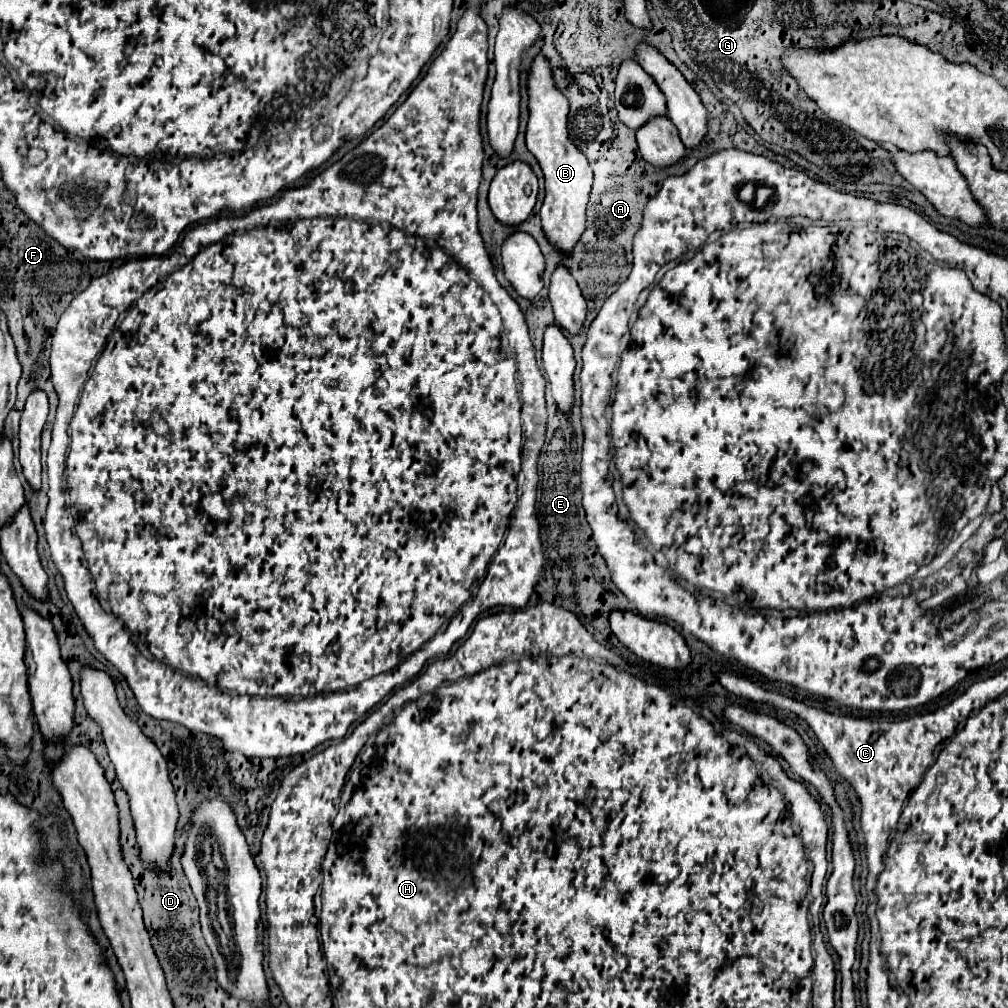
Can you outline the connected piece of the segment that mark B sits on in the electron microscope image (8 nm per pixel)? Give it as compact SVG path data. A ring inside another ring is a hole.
M537 56L529 74L529 124L527 124L527 148L539 160L545 174L545 202L541 206L541 224L549 242L569 252L585 230L585 206L589 200L593 172L587 158L573 146L567 134L567 98L553 86L549 62Z

